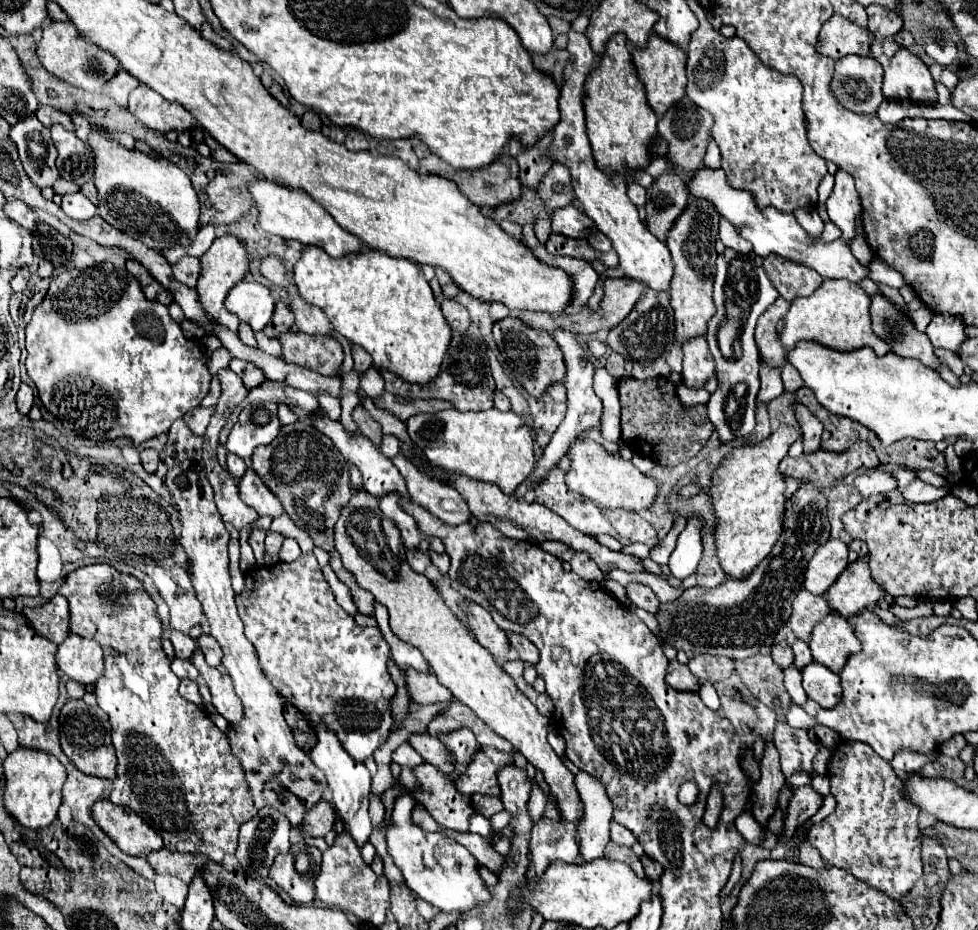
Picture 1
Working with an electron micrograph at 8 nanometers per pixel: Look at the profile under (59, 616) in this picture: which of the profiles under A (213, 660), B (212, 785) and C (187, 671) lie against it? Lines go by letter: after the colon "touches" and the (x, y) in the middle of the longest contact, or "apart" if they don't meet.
A: apart
B: touches (68, 610)
C: apart

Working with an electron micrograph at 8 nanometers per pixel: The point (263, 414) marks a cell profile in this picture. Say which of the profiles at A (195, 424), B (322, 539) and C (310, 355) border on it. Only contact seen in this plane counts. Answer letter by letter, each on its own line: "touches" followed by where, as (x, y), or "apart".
A: apart
B: touches (264, 444)
C: apart

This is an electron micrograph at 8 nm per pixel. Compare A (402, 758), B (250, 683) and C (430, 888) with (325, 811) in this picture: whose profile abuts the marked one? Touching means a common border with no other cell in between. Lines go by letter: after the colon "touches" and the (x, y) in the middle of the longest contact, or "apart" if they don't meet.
A: apart
B: touches (307, 810)
C: apart

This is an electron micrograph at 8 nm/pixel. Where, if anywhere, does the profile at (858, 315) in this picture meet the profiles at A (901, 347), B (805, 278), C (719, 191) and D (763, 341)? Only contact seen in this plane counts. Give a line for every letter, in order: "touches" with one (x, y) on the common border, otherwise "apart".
A: touches (873, 330)
B: touches (808, 295)
C: touches (842, 280)
D: touches (777, 330)

